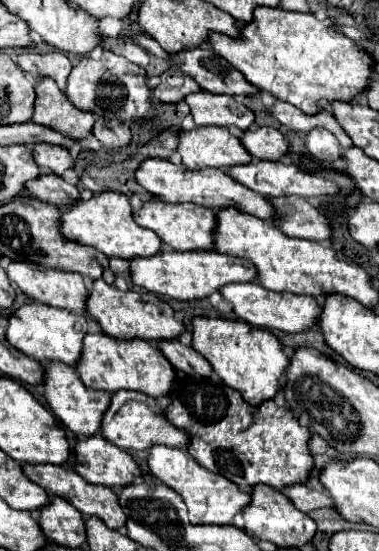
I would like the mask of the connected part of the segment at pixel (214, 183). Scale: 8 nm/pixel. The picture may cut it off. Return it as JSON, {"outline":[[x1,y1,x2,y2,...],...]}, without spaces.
{"outline":[[151,158,151,160,145,160,135,170,135,176,137,176,137,182,143,188,147,188,153,196,157,196,159,200,165,200,165,202,173,202,173,204,191,202,191,204,197,204,197,206,213,208,213,210,237,208,239,212,253,214,253,216,261,218,261,220,275,220,277,218,275,206,263,194,247,190,247,186,235,182,231,176,227,176,219,168,207,168,207,170,193,170,191,172,185,166,175,166,169,160]]}

